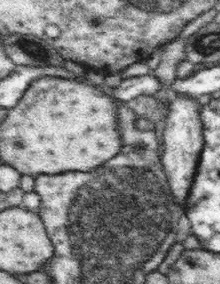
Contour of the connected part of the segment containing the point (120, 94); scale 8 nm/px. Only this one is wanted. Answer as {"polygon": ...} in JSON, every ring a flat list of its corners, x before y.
{"polygon":[[148,73,147,75,139,77,123,79,119,82,119,86,115,86,115,88,110,88,110,86,106,84,101,87,97,86,97,88,101,88,101,92,109,94,112,98,126,103,132,98,137,98,137,96,151,96,155,94,157,90,161,90,163,85,161,85,161,81,159,81,155,75]]}

